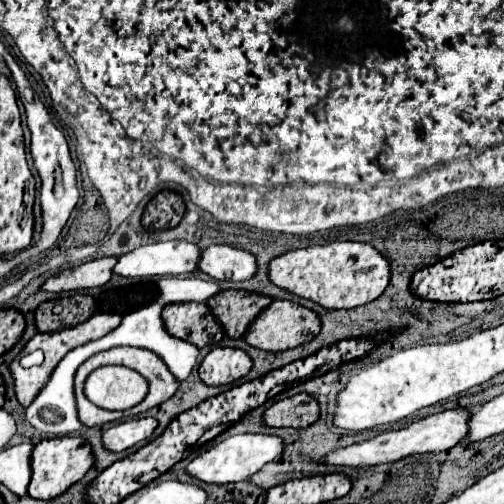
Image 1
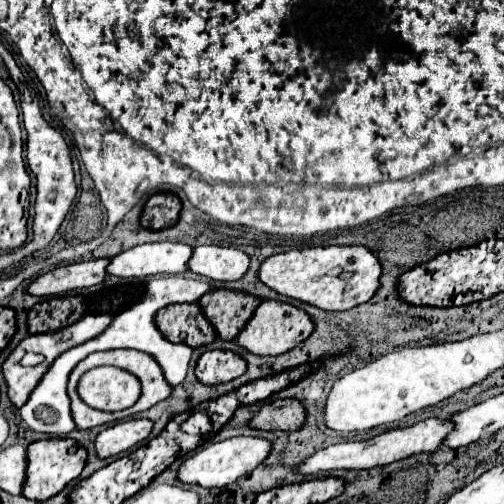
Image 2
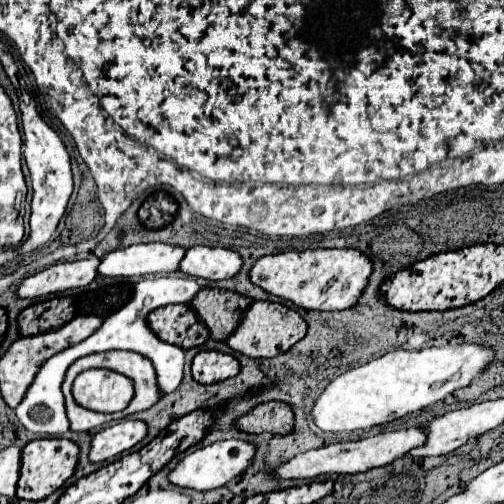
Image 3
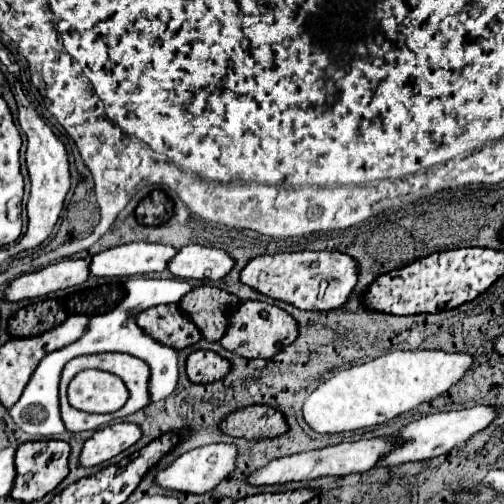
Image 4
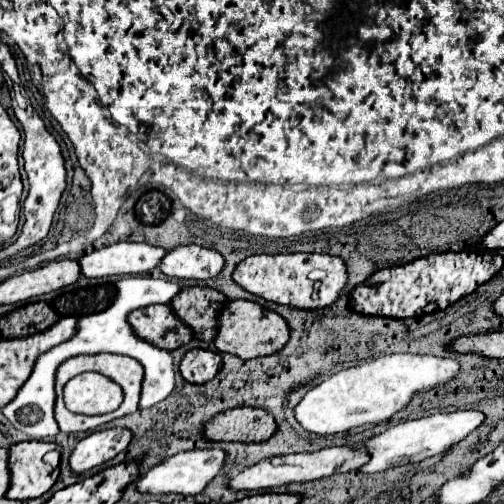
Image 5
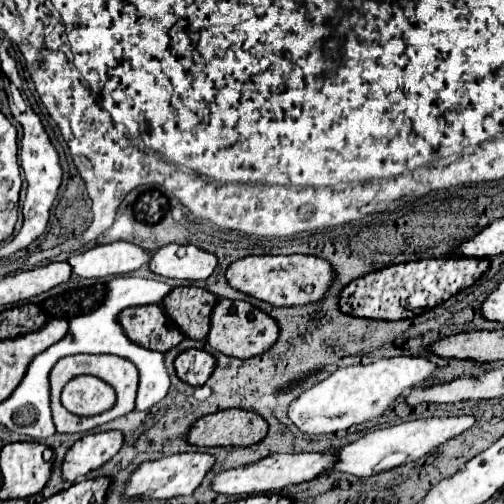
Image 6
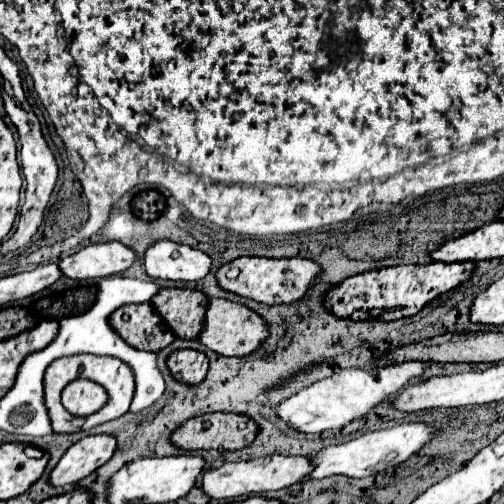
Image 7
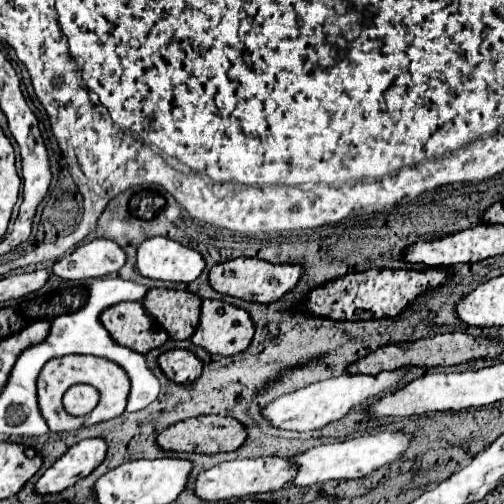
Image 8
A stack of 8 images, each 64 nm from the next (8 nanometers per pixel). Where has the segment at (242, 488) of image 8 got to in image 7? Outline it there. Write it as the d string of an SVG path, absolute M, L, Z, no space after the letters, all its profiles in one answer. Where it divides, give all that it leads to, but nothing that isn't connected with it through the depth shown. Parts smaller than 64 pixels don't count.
M264 456L264 458L254 458L254 460L244 460L244 462L224 462L220 468L208 470L202 476L202 490L206 496L216 498L216 500L228 500L228 498L240 498L248 494L260 494L268 490L280 490L286 486L292 486L312 470L312 462L304 456L290 458L290 456Z

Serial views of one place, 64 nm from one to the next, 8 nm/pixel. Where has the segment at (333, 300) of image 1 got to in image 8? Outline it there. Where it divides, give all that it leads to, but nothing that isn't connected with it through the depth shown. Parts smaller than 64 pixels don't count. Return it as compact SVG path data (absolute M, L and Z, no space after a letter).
M236 258L224 264L216 264L210 274L210 286L220 294L230 294L234 298L250 300L250 302L274 302L282 298L288 290L292 290L302 276L300 266L292 264L270 264L260 258Z

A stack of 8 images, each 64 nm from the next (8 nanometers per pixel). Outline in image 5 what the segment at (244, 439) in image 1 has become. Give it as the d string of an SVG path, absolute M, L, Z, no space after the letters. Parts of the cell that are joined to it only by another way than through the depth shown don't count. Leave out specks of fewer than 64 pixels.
M208 448L208 450L190 450L190 452L180 452L172 458L162 460L154 468L150 468L146 474L136 478L136 488L138 492L148 492L148 494L200 494L204 486L222 472L224 466L224 452L218 448Z

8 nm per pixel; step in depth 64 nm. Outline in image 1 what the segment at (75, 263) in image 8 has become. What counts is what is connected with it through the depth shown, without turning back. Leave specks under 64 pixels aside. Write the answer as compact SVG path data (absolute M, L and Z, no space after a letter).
M154 242L118 258L112 268L114 274L136 278L136 276L164 276L164 274L188 274L196 270L196 256L200 248L190 242Z

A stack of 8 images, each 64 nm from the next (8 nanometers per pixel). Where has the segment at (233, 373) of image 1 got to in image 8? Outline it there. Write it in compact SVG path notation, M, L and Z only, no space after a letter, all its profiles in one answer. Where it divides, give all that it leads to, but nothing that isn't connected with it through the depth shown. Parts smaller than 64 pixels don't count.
M168 350L158 356L158 366L164 376L176 384L190 384L202 372L202 360L190 350Z

